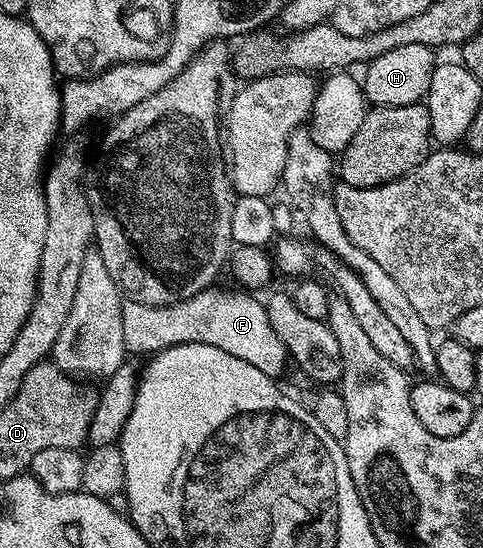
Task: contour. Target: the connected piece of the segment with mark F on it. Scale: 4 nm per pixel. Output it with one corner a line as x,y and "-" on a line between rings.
209,287
205,291
194,294
184,301
174,302
168,306
150,306
131,299
122,300
122,326
126,350
129,354
148,353
155,354
166,347
175,347
176,344
208,344
226,353
231,353
240,360
256,366
266,376
276,379
283,371
286,363
288,365
288,354
286,347
281,341
268,319
265,304
250,297
251,294
239,291
240,293
224,293
216,291
216,288

